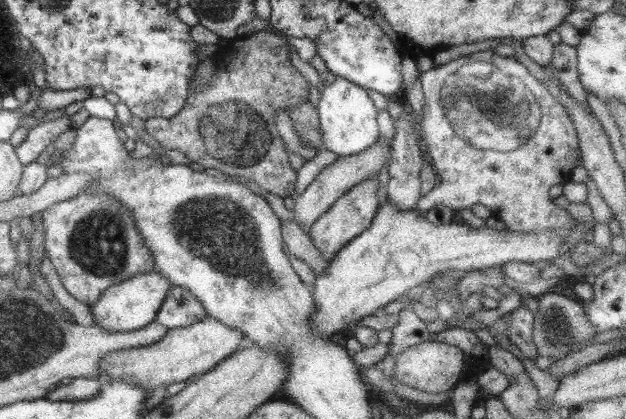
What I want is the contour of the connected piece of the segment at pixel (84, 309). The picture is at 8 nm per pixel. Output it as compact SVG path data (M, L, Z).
M44 247L42 260L38 270L44 275L53 297L56 298L63 309L72 315L75 323L82 326L93 326L92 313L90 313L89 306L78 301L66 291L59 280L59 276L57 275L54 266L49 261Z

